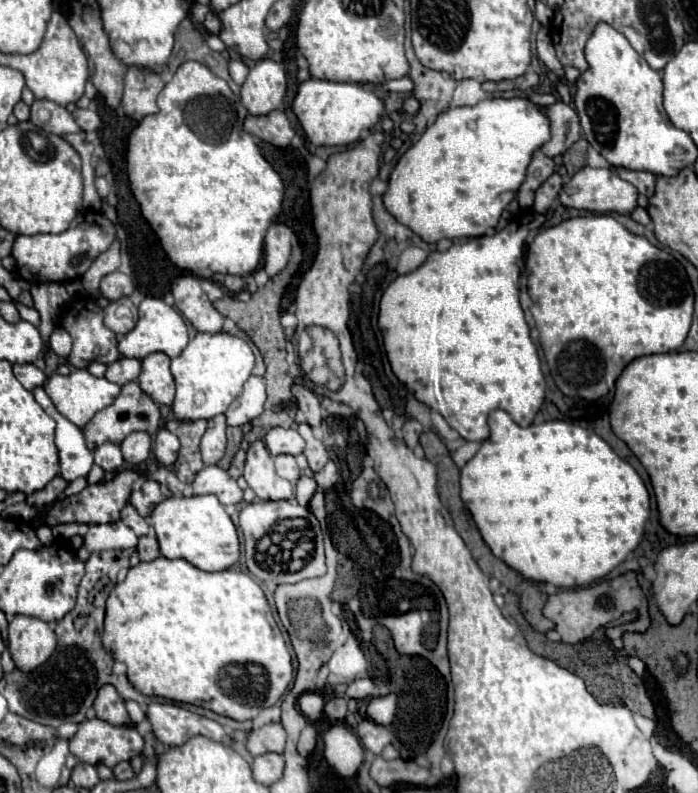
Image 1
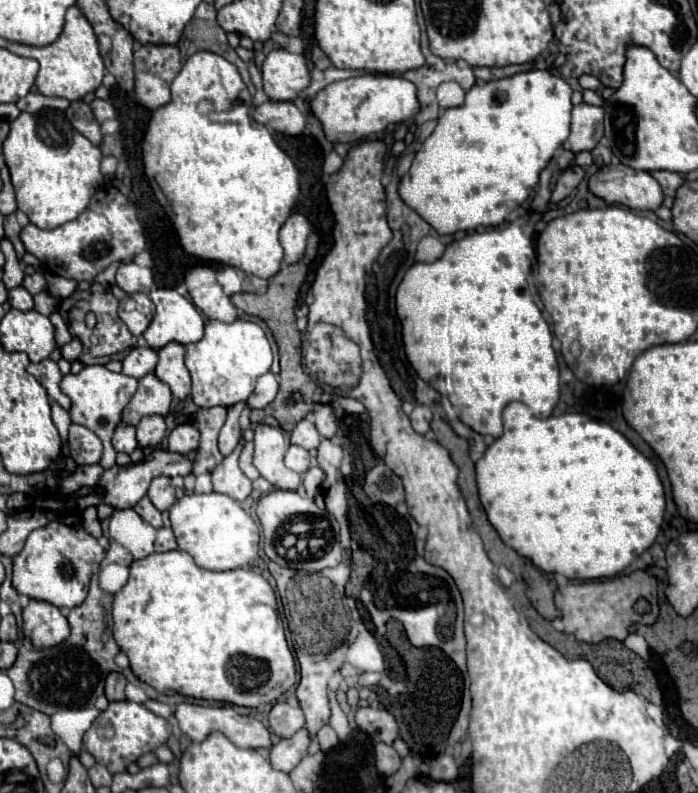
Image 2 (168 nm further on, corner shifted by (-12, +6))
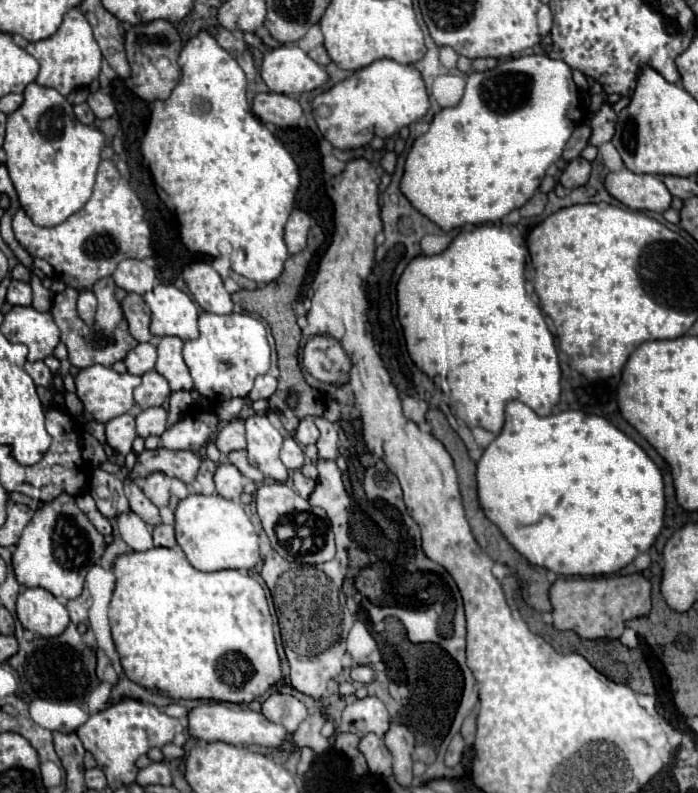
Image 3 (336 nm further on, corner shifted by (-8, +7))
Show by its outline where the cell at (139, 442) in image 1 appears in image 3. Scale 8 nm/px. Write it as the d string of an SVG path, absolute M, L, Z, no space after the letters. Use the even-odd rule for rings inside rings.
M155 406L155 408L141 410L141 414L137 416L137 436L141 438L147 438L151 434L161 436L165 430L165 422L167 422L165 408Z

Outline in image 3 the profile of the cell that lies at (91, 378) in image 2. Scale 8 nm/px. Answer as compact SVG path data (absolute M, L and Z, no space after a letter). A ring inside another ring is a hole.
M89 366L79 370L79 374L75 376L75 388L77 388L77 396L83 402L83 414L81 420L97 420L97 422L109 422L111 418L117 418L125 412L129 412L133 408L133 390L135 386L139 386L141 378L133 376L133 374L119 374L113 368L107 366Z

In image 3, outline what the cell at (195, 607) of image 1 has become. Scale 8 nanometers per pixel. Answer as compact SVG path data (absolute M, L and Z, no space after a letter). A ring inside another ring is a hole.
M179 546L121 554L113 572L117 584L109 606L109 622L129 680L147 690L159 690L173 700L203 698L235 704L253 702L281 680L273 620L265 592L253 576L241 570L201 572L187 562Z

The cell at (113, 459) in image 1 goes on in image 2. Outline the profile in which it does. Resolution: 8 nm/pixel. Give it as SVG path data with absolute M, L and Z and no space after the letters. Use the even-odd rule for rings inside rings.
M119 425L115 429L115 435L113 435L113 447L115 447L115 451L133 453L137 449L135 427L133 425Z

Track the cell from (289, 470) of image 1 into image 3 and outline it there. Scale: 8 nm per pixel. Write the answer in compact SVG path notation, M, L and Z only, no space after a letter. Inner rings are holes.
M287 438L283 442L283 448L281 448L281 462L287 466L287 470L295 472L295 470L301 470L303 462L305 462L305 454L303 454L303 448L293 440L293 438Z

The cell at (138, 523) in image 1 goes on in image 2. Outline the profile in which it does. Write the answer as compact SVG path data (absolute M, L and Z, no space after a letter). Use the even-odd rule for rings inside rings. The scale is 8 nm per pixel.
M145 495L135 507L133 507L147 523L151 523L153 527L161 527L163 521L161 521L161 511L151 503L151 499Z

